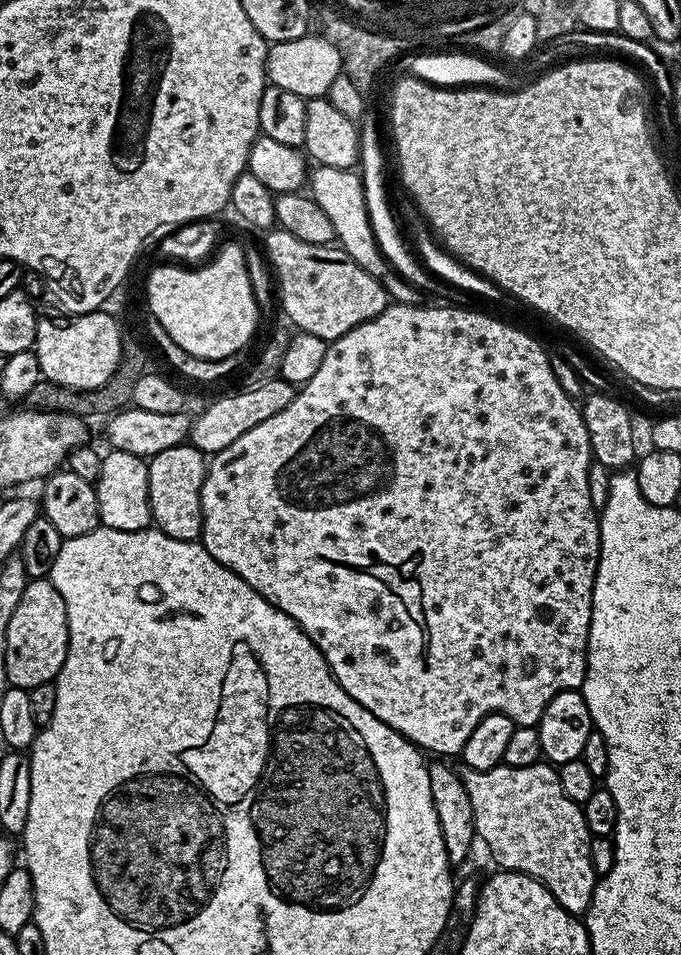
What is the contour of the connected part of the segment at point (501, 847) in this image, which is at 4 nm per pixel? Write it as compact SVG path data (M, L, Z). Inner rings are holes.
M541 762L521 768L501 766L485 772L469 768L463 778L470 806L474 806L476 835L492 851L499 867L533 876L548 887L567 912L587 912L598 883L590 858L590 833L583 807L566 798L559 771Z

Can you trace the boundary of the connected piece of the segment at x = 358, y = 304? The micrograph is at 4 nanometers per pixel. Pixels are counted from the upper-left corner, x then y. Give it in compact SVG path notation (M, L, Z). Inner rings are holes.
M272 230L265 236L264 248L280 287L280 304L293 329L331 342L388 307L390 297L383 283L366 274L343 248L302 242L283 230Z

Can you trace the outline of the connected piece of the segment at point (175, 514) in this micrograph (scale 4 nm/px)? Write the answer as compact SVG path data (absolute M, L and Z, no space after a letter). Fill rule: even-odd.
M185 442L148 460L152 524L170 538L199 541L204 531L202 486L208 472L205 453Z

